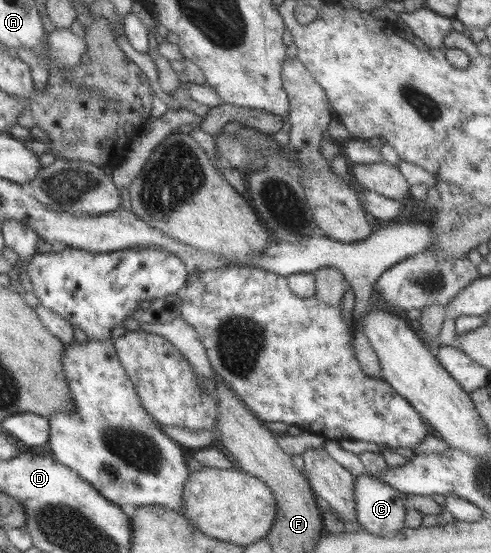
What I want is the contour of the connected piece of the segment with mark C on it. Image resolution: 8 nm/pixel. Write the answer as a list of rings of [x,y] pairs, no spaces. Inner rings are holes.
[[[368,474],[354,483],[357,521],[365,531],[380,537],[392,537],[404,529],[406,501],[402,492]]]

